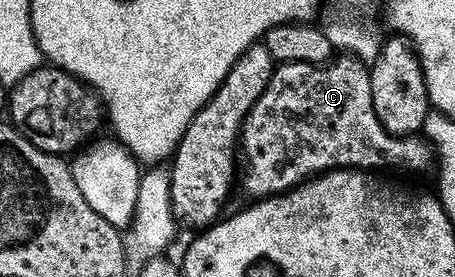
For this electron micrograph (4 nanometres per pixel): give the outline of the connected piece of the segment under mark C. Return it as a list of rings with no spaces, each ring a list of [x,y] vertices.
[[[354,56],[332,57],[331,61],[314,66],[308,62],[281,62],[271,74],[265,92],[249,108],[239,131],[241,147],[241,186],[248,199],[269,198],[300,186],[316,174],[329,170],[378,171],[378,166],[400,166],[403,170],[427,170],[433,166],[431,143],[422,136],[397,138],[377,120],[373,112],[371,72]]]

